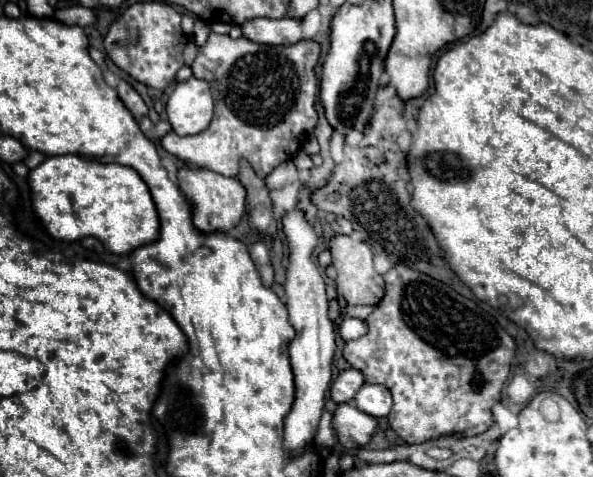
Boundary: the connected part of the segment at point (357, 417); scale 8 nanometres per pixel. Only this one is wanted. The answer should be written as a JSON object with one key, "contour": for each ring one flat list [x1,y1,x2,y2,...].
{"contour":[[341,403,333,413,331,427,337,435,337,441,345,449,359,449,369,443,371,433,377,427,377,419,349,403]]}

